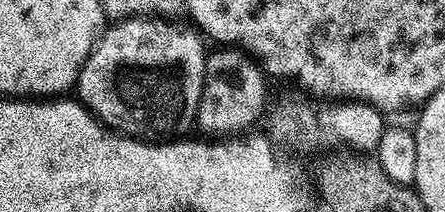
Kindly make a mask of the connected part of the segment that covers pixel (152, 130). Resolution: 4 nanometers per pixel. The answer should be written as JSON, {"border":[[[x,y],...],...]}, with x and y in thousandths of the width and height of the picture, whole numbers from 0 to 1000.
{"border":[[[301,85],[247,108],[229,146],[209,250],[182,316],[169,453],[238,608],[337,670],[378,670],[427,637],[425,599],[436,599],[456,425],[465,226],[452,212],[454,175],[431,127],[396,132],[389,113],[396,108],[371,85]]]}

